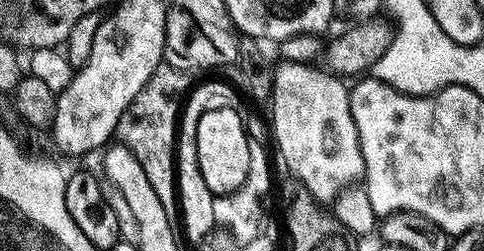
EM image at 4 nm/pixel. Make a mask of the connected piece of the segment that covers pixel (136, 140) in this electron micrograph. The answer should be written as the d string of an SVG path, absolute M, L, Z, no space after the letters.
M165 62L161 63L153 70L152 76L145 82L140 93L121 114L121 122L117 122L115 127L118 143L128 148L137 158L137 162L141 162L141 170L145 170L145 178L149 178L157 198L161 198L161 206L165 206L165 214L169 214L169 226L176 229L180 227L181 217L175 178L175 150L181 109L193 84L193 80L190 79L192 77L188 73L181 72Z

